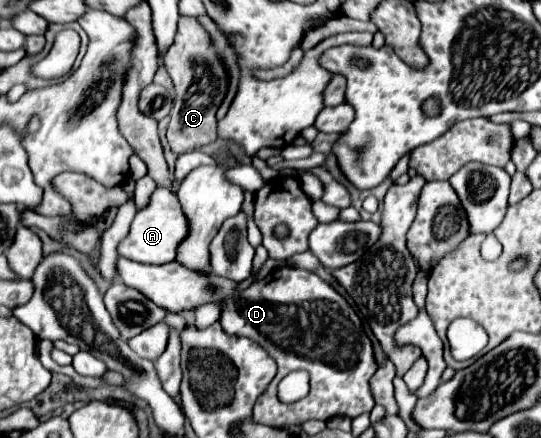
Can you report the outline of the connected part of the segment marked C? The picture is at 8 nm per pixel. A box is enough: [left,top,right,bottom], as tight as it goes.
[163,16,227,154]

